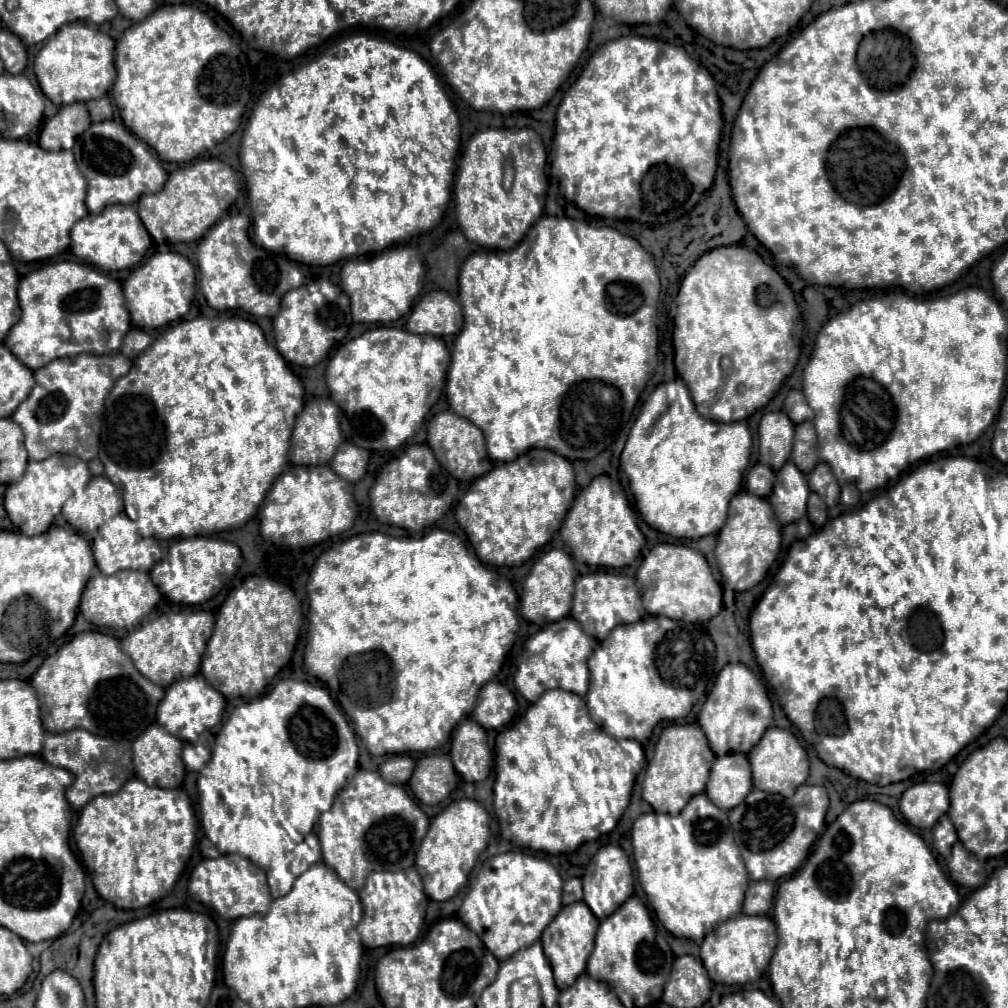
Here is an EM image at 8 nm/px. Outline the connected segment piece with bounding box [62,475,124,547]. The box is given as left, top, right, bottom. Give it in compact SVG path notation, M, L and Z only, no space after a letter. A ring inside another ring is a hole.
M104 475L92 477L90 483L82 487L80 477L74 481L74 493L64 503L62 515L91 545L98 533L98 527L124 511L122 497L110 479Z

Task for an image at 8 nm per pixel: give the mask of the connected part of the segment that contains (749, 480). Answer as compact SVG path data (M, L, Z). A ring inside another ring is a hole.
M756 463L746 475L746 489L758 497L768 497L774 487L774 471L762 463Z

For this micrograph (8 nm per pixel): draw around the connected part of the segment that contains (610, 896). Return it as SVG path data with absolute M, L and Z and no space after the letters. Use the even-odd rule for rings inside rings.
M606 845L602 847L592 861L588 863L584 871L584 903L592 909L592 913L598 919L604 919L606 915L612 915L632 893L634 893L634 881L632 881L632 865L628 855L618 845Z

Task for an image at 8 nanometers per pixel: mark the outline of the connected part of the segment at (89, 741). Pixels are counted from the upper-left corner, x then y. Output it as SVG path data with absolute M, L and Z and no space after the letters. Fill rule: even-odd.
M72 729L66 733L46 733L42 759L54 767L62 767L70 771L76 777L72 787L68 787L66 791L66 799L76 811L80 811L90 799L98 795L116 793L126 781L134 777L130 747L112 739L92 735L86 729Z

